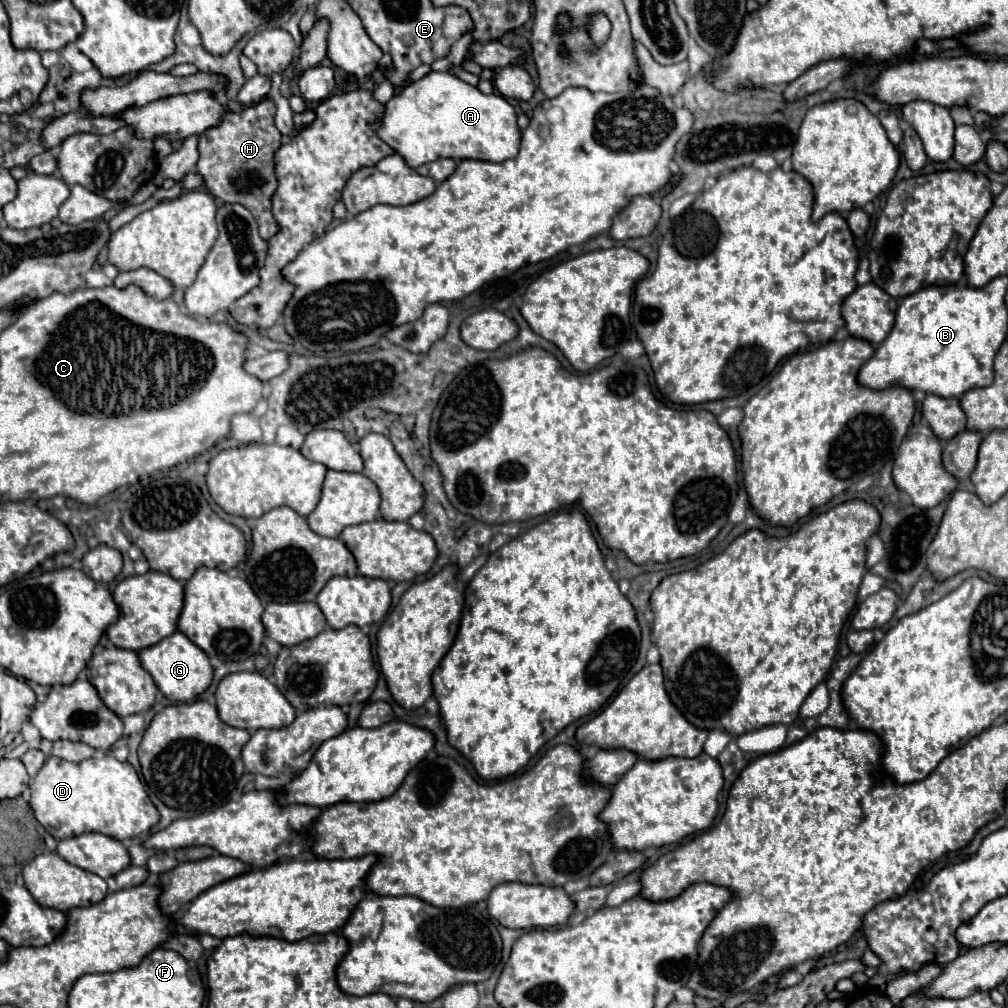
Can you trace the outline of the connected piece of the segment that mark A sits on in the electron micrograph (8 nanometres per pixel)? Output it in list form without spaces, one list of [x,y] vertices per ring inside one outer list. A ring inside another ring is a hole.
[[[429,72],[425,78],[409,84],[403,88],[399,96],[393,96],[385,104],[385,116],[379,124],[373,124],[377,136],[387,142],[393,150],[397,150],[411,168],[421,164],[439,160],[439,158],[453,158],[453,160],[489,160],[489,162],[503,162],[515,158],[519,152],[521,130],[517,126],[515,108],[499,94],[483,94],[479,88],[469,86],[467,82],[451,76],[449,72]]]

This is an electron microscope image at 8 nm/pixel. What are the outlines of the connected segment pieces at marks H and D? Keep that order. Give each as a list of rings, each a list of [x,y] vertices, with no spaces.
[[[269,98],[243,112],[227,112],[223,122],[205,130],[199,136],[199,162],[197,172],[203,176],[207,190],[227,202],[245,206],[257,220],[259,234],[269,240],[279,232],[279,224],[271,212],[271,198],[277,190],[277,174],[273,154],[281,146],[281,132],[273,124],[275,102]]]
[[[105,754],[105,756],[95,756],[83,762],[67,762],[61,758],[51,756],[43,768],[37,772],[35,780],[29,784],[31,788],[31,808],[35,812],[35,818],[43,824],[43,828],[57,840],[73,838],[85,832],[99,832],[115,840],[127,840],[135,838],[141,834],[149,834],[151,826],[159,822],[159,812],[149,800],[135,768],[129,762],[119,762],[115,756]]]

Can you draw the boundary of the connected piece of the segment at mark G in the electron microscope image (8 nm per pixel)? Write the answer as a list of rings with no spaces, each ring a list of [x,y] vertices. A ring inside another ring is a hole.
[[[173,632],[159,644],[143,648],[139,652],[139,660],[141,660],[141,666],[153,676],[157,688],[171,702],[195,700],[199,694],[203,694],[209,688],[209,684],[213,680],[213,668],[209,664],[209,658],[183,632]]]

